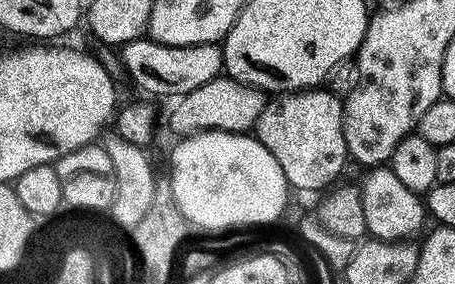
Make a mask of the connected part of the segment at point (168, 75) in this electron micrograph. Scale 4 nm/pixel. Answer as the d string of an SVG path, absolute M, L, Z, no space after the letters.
M144 36L124 44L118 54L123 61L123 70L131 77L132 84L159 98L171 97L171 100L178 100L193 92L193 88L201 88L201 84L209 84L209 80L224 73L223 48L214 42L196 46L170 46Z

